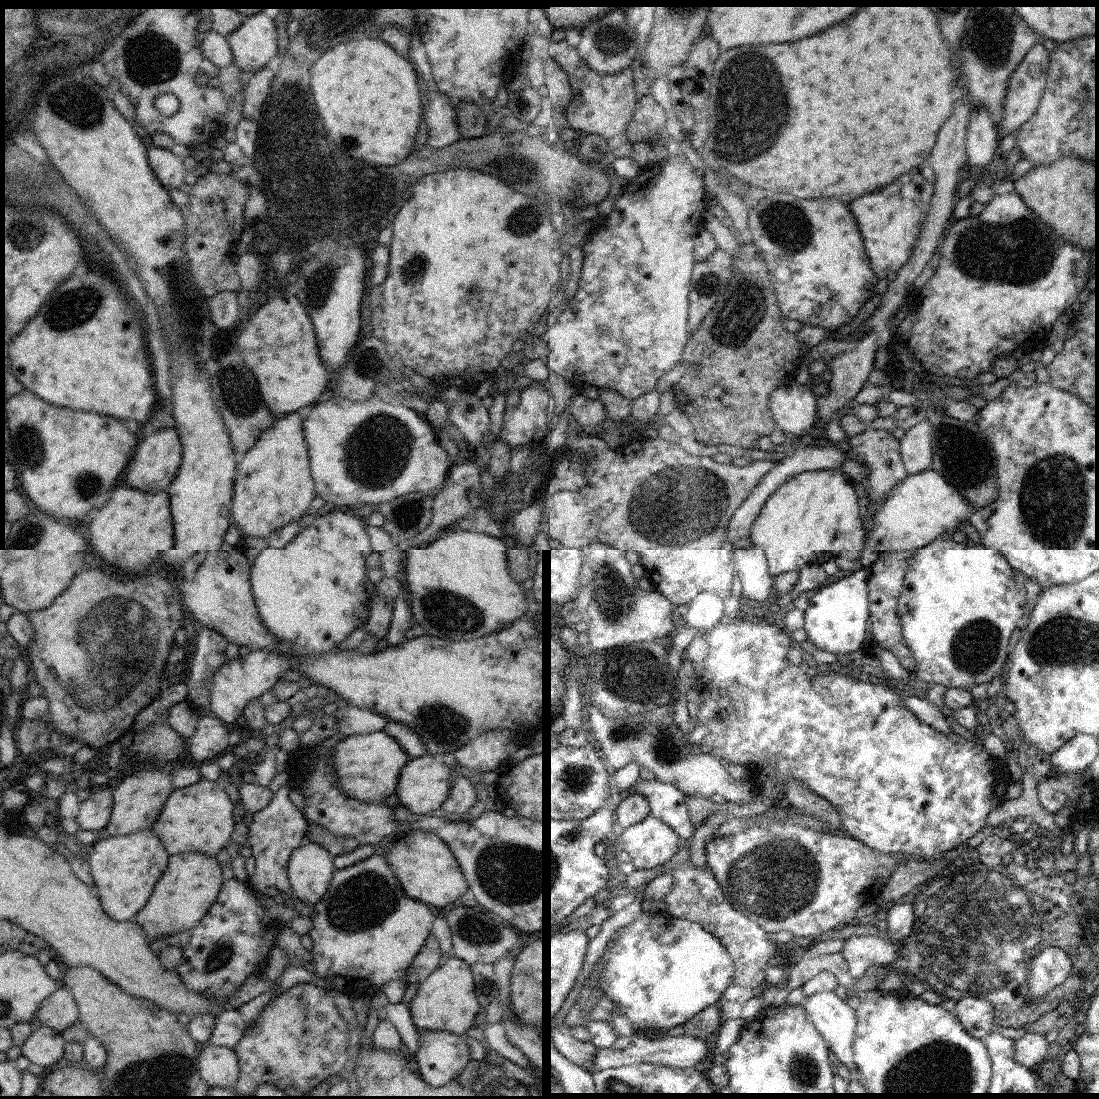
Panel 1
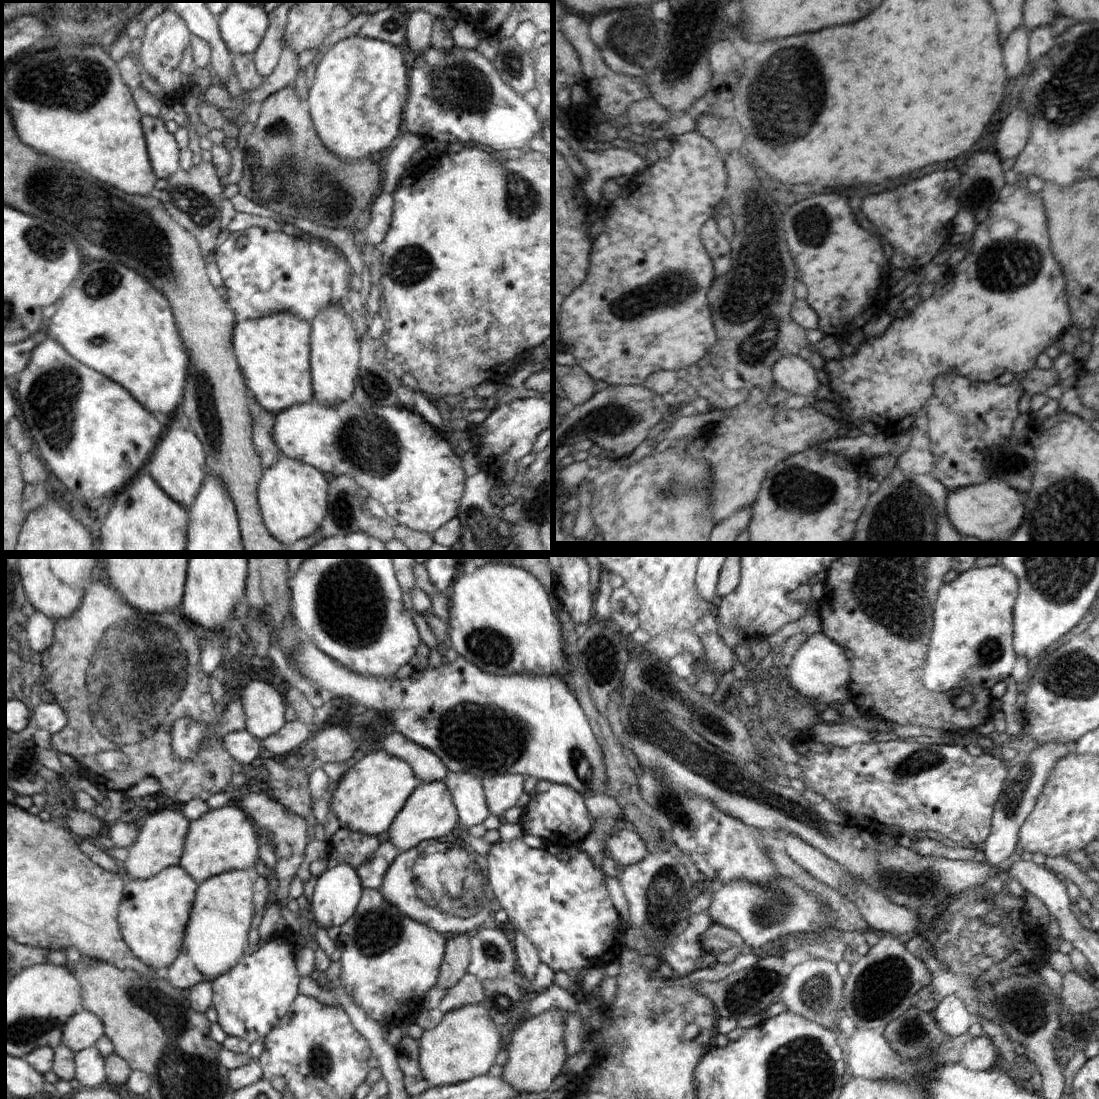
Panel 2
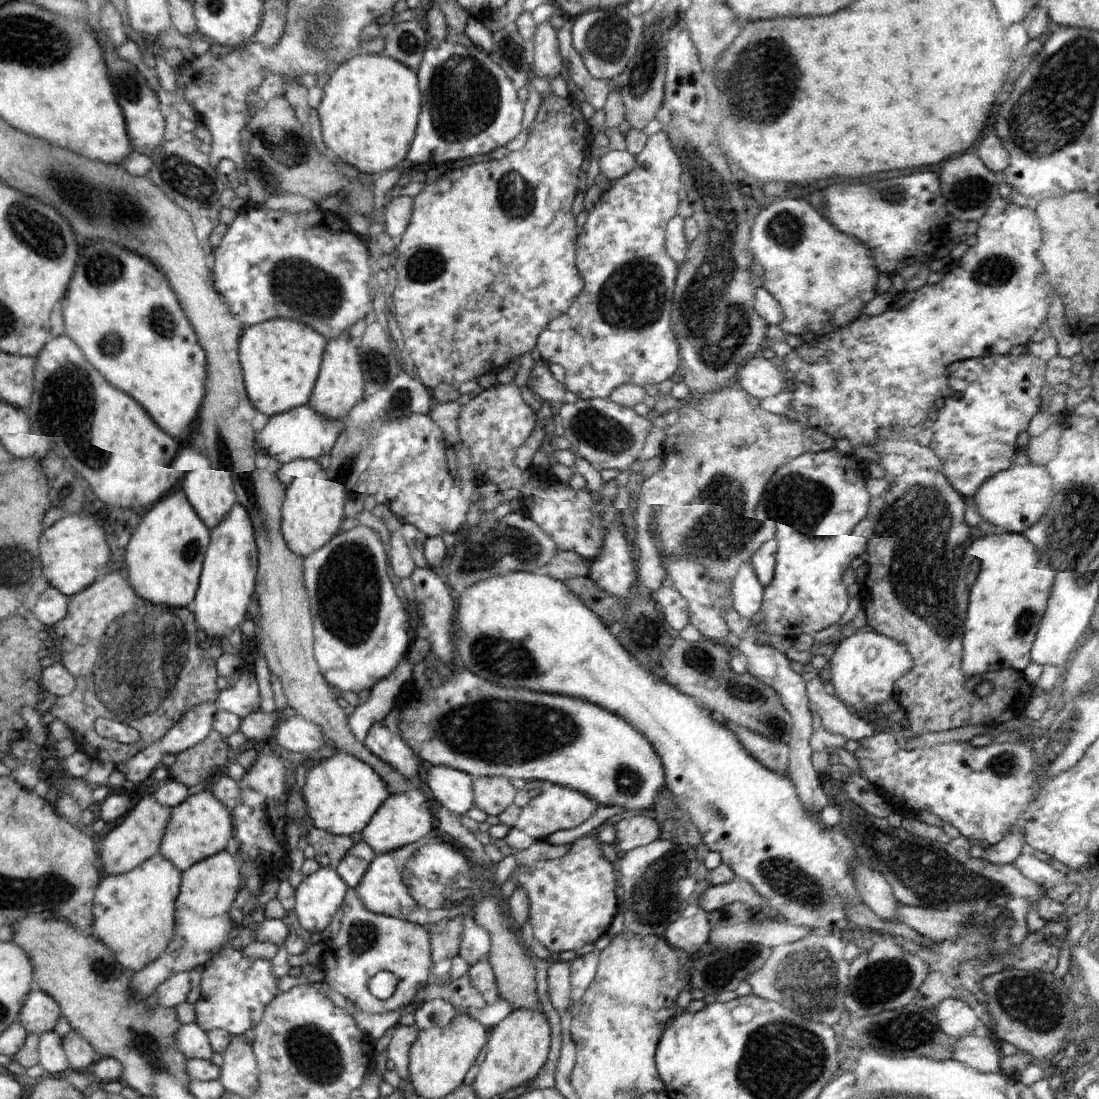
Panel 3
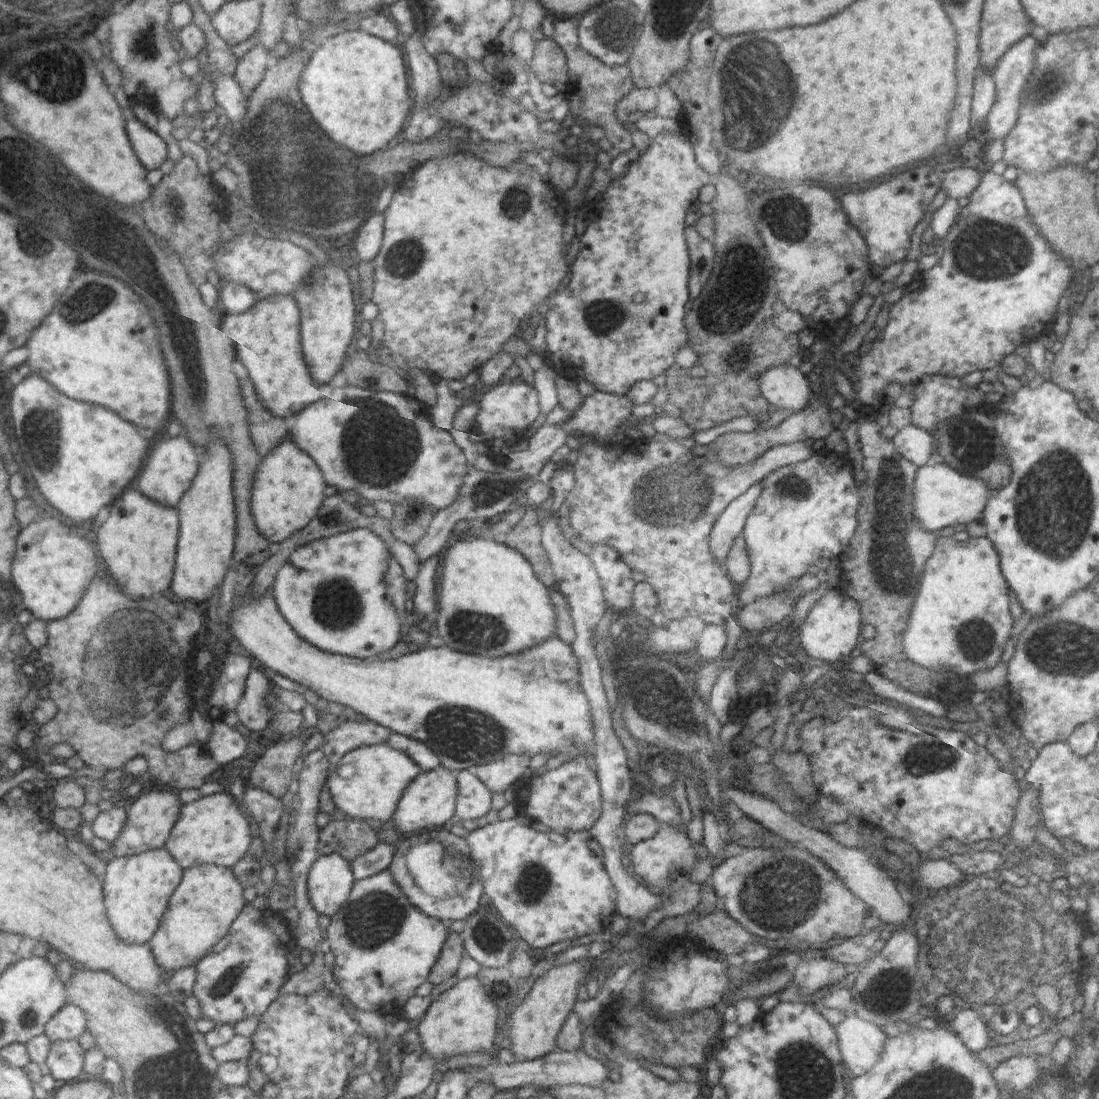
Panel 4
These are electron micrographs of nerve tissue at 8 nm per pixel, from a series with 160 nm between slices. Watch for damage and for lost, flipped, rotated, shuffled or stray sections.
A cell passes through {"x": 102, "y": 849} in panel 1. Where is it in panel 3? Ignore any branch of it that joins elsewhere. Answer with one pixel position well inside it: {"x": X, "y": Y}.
{"x": 134, "y": 914}

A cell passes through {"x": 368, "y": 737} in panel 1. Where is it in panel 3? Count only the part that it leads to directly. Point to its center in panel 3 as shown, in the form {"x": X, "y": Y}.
{"x": 339, "y": 797}

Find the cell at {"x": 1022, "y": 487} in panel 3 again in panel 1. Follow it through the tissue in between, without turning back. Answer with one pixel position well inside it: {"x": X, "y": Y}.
{"x": 924, "y": 505}

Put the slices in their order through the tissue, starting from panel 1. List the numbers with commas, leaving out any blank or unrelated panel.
1, 4, 2, 3

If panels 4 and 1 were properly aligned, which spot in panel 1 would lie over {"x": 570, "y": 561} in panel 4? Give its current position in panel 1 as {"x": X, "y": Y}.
{"x": 563, "y": 550}

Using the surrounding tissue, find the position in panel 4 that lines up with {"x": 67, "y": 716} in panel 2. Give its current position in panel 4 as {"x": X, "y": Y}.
{"x": 58, "y": 706}

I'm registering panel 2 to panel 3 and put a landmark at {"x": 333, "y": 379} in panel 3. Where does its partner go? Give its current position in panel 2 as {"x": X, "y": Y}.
{"x": 331, "y": 388}

